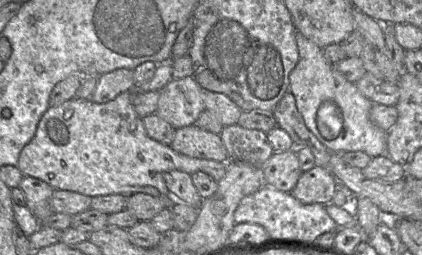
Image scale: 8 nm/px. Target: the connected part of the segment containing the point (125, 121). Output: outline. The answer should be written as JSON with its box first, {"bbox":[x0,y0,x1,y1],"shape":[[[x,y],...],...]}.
{"bbox":[17,62,227,197],"shape":[[[170,62],[158,64],[153,78],[145,84],[119,94],[115,99],[98,104],[88,99],[74,97],[59,106],[48,107],[42,115],[34,137],[26,144],[19,156],[17,167],[24,176],[40,179],[55,190],[72,191],[89,197],[121,194],[131,196],[144,193],[154,197],[169,194],[163,174],[179,170],[192,175],[201,171],[216,182],[226,174],[227,163],[198,159],[175,152],[170,146],[163,145],[150,138],[145,130],[143,119],[137,115],[132,105],[135,91],[160,91],[172,80]]]}

